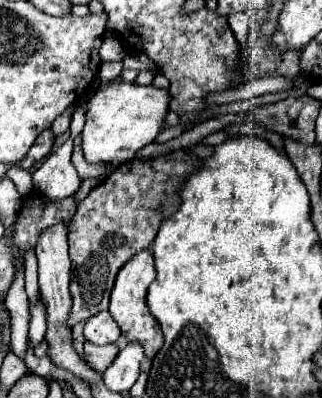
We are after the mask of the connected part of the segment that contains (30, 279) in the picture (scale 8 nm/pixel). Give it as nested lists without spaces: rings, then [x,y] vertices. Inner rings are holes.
[[[27,252],[27,260],[25,260],[25,291],[29,302],[34,302],[39,291],[35,252]]]

